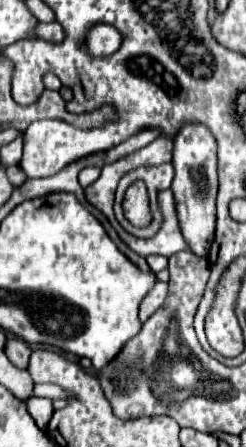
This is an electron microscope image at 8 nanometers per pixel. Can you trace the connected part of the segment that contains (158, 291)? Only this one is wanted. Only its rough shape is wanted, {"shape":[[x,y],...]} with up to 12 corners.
{"shape":[[156,282],[140,302],[140,320],[162,306],[168,286]]}

